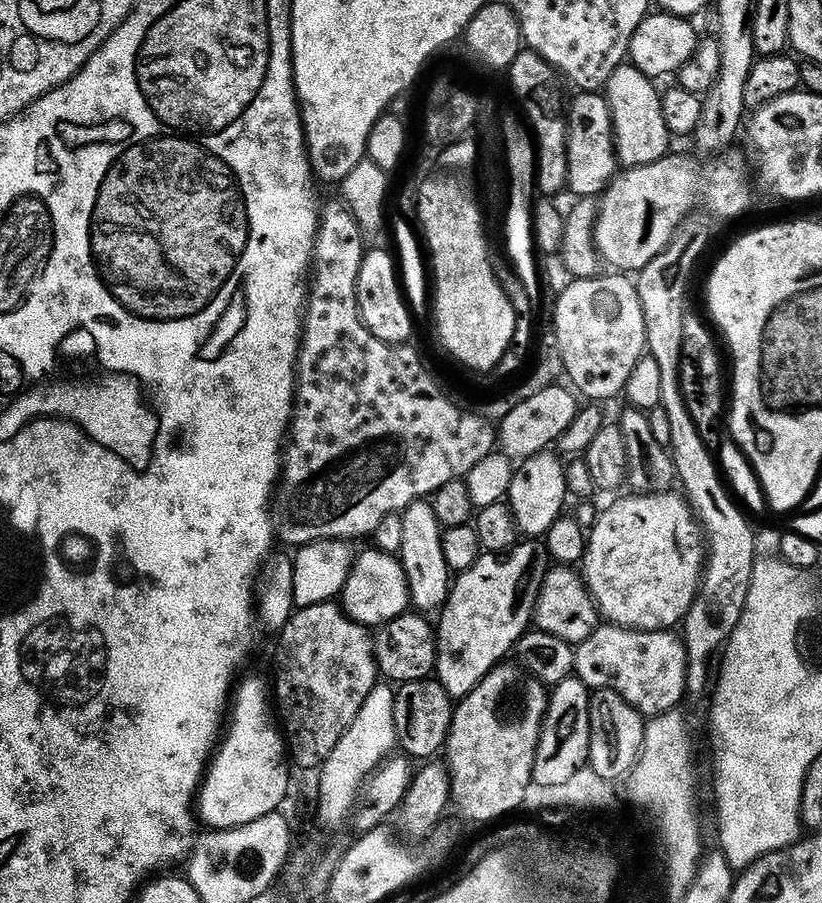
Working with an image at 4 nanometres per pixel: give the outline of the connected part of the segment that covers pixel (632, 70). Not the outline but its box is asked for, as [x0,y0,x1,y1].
[606,62,670,157]

